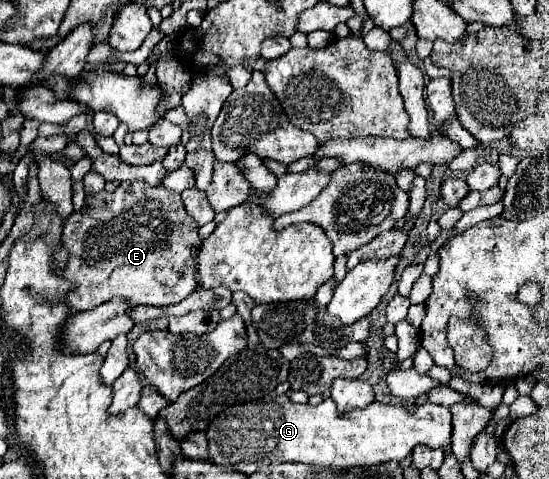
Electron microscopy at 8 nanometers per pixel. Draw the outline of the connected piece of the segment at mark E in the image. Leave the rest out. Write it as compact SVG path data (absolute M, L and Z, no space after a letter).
M136 180L122 182L114 192L102 190L100 194L88 194L84 206L66 218L62 242L70 252L62 276L76 286L74 292L68 296L68 304L74 312L92 310L112 298L126 298L132 302L132 306L148 304L164 308L182 302L182 298L198 290L198 282L194 276L198 268L198 258L194 260L194 250L200 248L198 222L184 210L180 194L164 186L152 188Z

